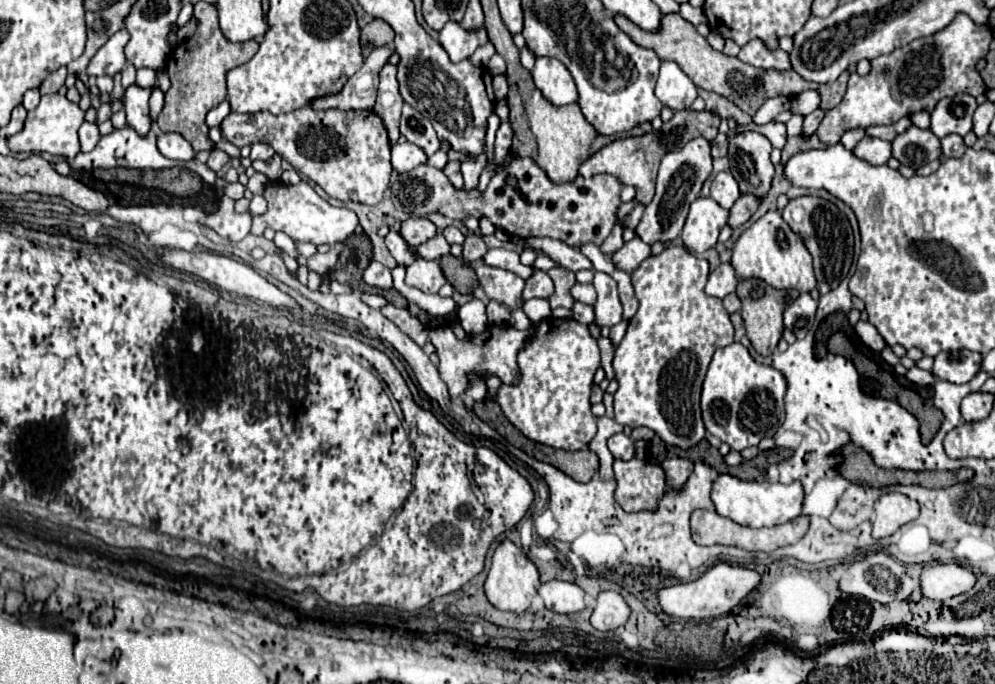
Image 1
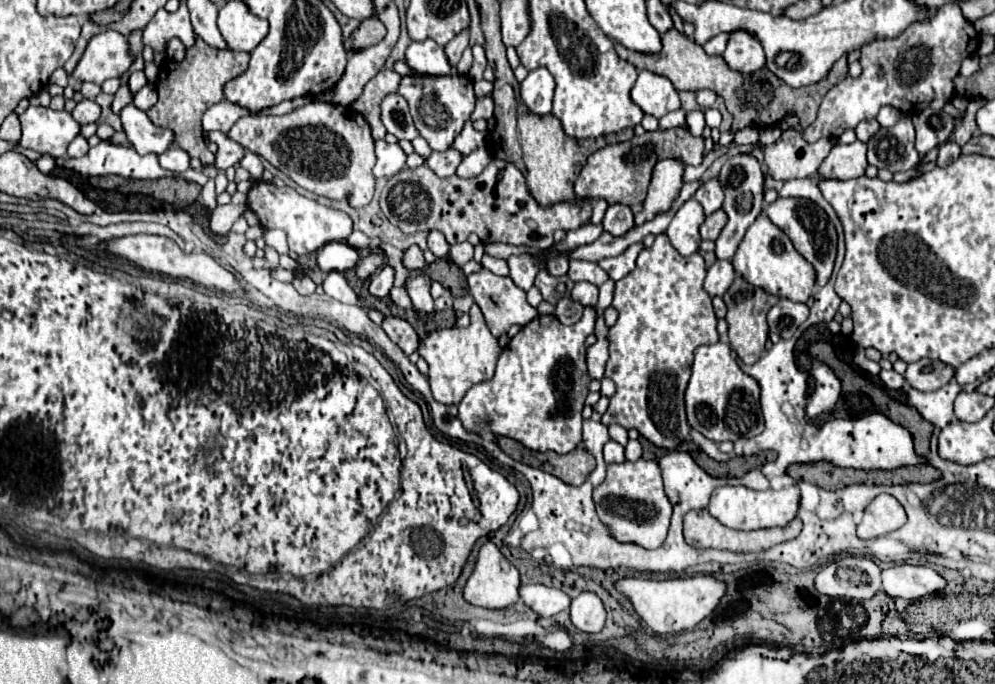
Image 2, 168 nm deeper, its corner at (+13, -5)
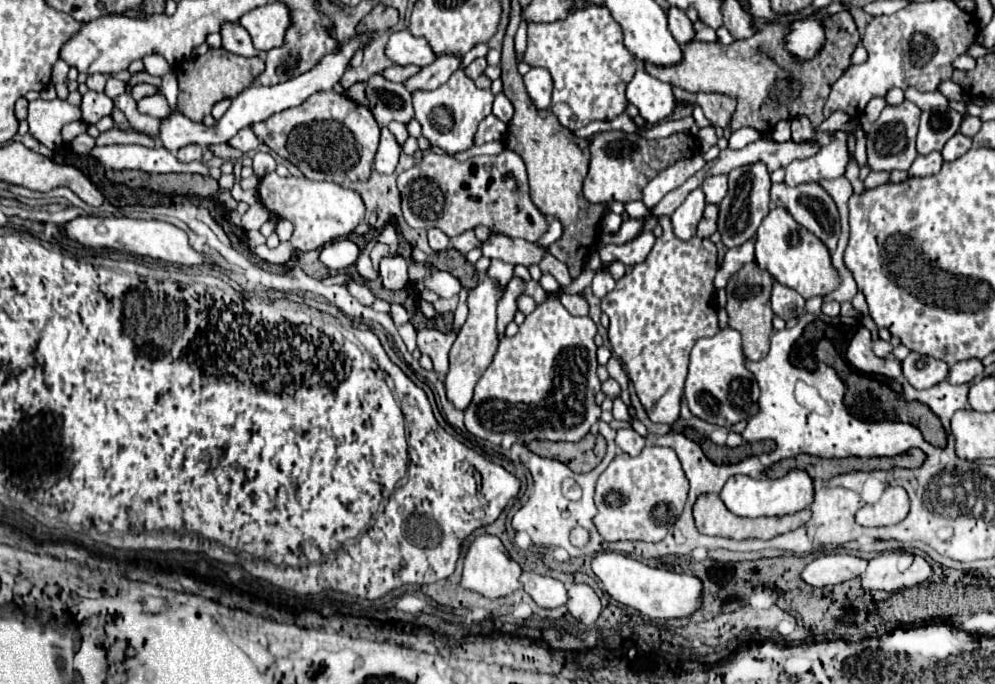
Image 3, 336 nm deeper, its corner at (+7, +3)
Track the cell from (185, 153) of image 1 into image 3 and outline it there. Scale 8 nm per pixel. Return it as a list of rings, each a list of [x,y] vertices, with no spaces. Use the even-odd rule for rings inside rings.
[[[187,145],[177,153],[177,157],[181,157],[181,161],[201,161],[203,159],[203,147]]]

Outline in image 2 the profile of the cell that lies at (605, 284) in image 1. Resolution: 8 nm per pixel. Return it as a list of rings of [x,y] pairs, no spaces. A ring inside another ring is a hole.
[[[593,305],[585,307],[583,317],[573,325],[563,325],[553,315],[539,315],[533,321],[529,321],[503,349],[497,371],[491,381],[479,383],[467,391],[467,395],[461,399],[459,407],[459,419],[467,431],[473,431],[481,437],[495,437],[505,435],[511,437],[525,447],[533,451],[555,451],[555,453],[569,453],[581,443],[581,411],[585,397],[589,393],[591,377],[587,375],[585,365],[585,337],[593,333],[595,329],[597,311]]]

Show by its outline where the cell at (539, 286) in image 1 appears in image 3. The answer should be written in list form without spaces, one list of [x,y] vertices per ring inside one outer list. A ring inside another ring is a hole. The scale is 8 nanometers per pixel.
[[[493,233],[487,243],[483,245],[483,255],[489,259],[501,259],[511,265],[533,265],[539,263],[543,257],[545,249],[537,247],[535,243],[521,241],[521,239],[511,239],[507,235]]]

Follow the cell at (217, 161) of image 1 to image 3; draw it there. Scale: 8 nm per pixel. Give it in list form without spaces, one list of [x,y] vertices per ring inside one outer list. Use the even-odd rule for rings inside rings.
[[[245,127],[245,129],[241,129],[241,133],[237,133],[237,137],[233,137],[229,141],[229,145],[235,147],[235,149],[241,149],[243,153],[247,153],[247,151],[255,151],[257,149],[259,139],[255,137],[255,133],[249,127]]]

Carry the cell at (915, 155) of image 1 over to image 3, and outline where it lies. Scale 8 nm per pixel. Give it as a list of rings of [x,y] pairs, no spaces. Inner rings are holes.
[[[905,99],[901,105],[887,105],[881,111],[879,119],[869,125],[869,129],[867,129],[867,159],[869,159],[869,167],[873,171],[893,171],[893,169],[907,171],[911,167],[915,157],[919,155],[915,149],[919,115],[921,115],[921,109],[915,103]]]

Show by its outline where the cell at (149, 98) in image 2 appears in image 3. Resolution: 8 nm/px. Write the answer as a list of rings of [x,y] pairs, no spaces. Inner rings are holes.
[[[157,93],[157,95],[151,95],[151,97],[141,99],[137,103],[137,109],[143,115],[151,115],[151,117],[159,117],[159,119],[169,119],[171,113],[173,113],[163,93]]]

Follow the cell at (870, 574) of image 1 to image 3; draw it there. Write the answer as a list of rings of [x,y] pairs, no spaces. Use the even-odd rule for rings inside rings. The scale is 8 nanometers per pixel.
[[[847,553],[819,555],[801,571],[801,579],[811,587],[837,585],[845,579],[861,577],[861,573],[865,573],[865,565],[867,565],[865,559]]]

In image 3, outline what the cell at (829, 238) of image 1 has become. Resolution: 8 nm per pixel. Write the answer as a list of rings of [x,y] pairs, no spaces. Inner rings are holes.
[[[773,183],[771,201],[777,207],[785,207],[795,217],[795,221],[801,223],[803,227],[807,227],[811,233],[815,233],[829,247],[829,251],[835,249],[839,233],[841,233],[839,213],[837,213],[835,201],[819,183],[805,183],[805,185],[797,185],[797,187],[789,187],[787,183]]]

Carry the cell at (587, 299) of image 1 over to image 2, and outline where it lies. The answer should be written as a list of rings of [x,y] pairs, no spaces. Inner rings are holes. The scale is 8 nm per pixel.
[[[577,283],[571,289],[571,299],[579,301],[581,305],[595,305],[597,303],[597,287],[591,283]]]

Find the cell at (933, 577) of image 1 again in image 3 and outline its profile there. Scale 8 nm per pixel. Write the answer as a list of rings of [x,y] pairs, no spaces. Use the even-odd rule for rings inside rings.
[[[879,553],[869,559],[867,571],[861,577],[861,587],[865,591],[883,589],[883,591],[899,591],[905,587],[915,587],[933,577],[929,563],[911,553]]]

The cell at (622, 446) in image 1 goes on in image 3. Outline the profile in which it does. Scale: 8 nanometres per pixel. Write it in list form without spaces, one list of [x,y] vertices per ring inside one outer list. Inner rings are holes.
[[[619,429],[615,441],[617,447],[629,455],[639,455],[645,447],[645,437],[641,437],[635,429]]]

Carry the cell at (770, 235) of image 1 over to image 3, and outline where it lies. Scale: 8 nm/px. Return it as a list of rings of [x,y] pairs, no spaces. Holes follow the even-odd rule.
[[[775,207],[763,219],[755,235],[757,253],[755,259],[761,269],[767,269],[781,285],[795,289],[805,299],[811,297],[825,297],[835,291],[841,283],[837,269],[831,263],[829,249],[805,227],[801,227],[787,209]]]

